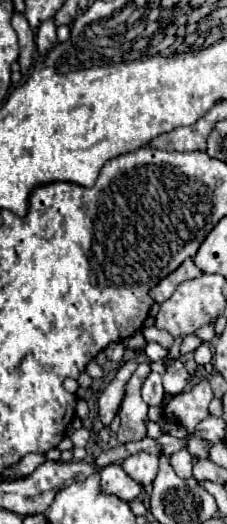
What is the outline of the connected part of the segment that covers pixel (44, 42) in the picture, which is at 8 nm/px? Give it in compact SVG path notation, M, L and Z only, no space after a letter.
M48 19L48 21L44 21L44 25L38 27L36 45L38 45L40 53L48 53L56 45L56 23L54 23L54 19Z

